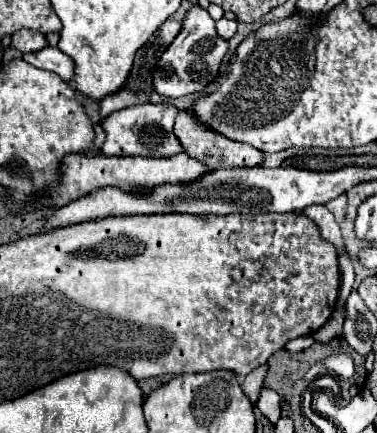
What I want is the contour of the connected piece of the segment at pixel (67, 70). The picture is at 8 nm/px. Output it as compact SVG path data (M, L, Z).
M45 47L43 51L25 53L23 59L31 63L37 69L45 69L51 73L57 73L63 81L69 81L73 77L73 61L65 53L61 53L55 47Z

